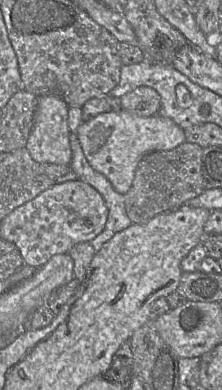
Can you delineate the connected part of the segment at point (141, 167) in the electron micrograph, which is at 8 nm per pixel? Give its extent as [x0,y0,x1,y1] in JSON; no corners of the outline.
[125,142,205,224]

